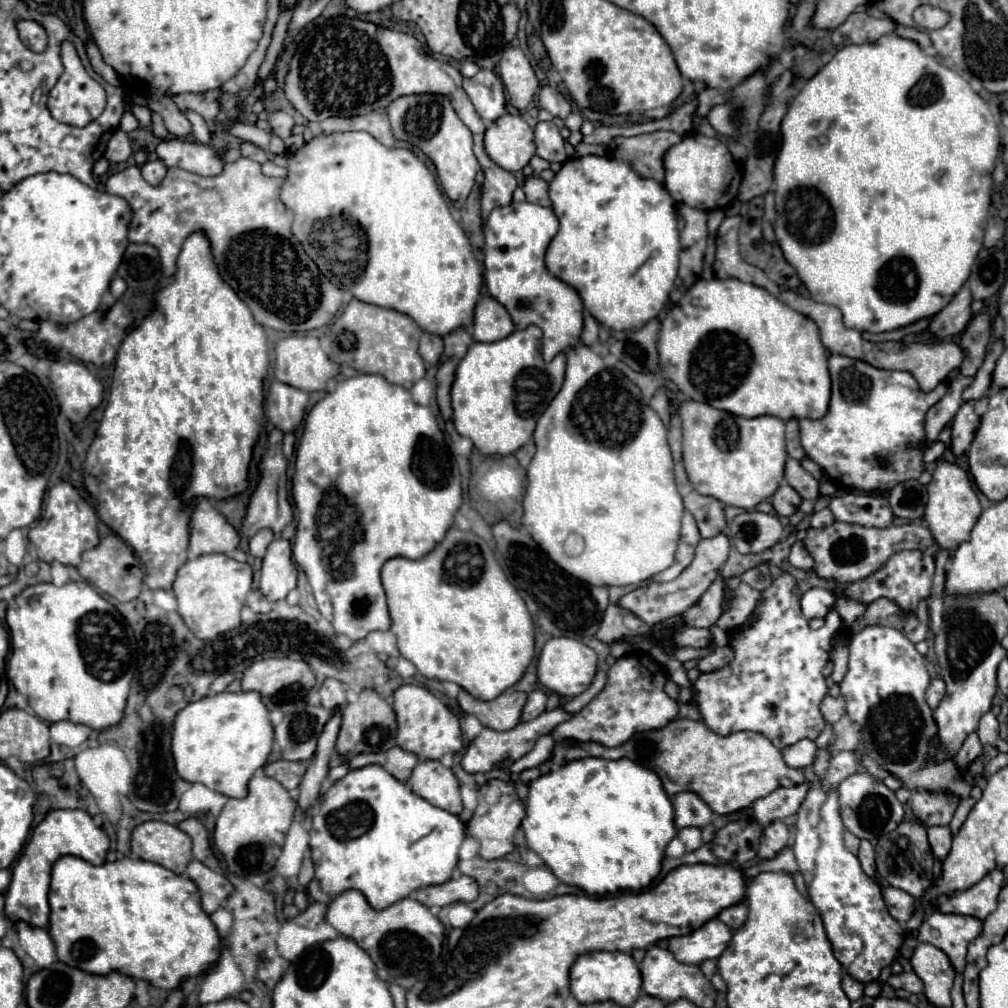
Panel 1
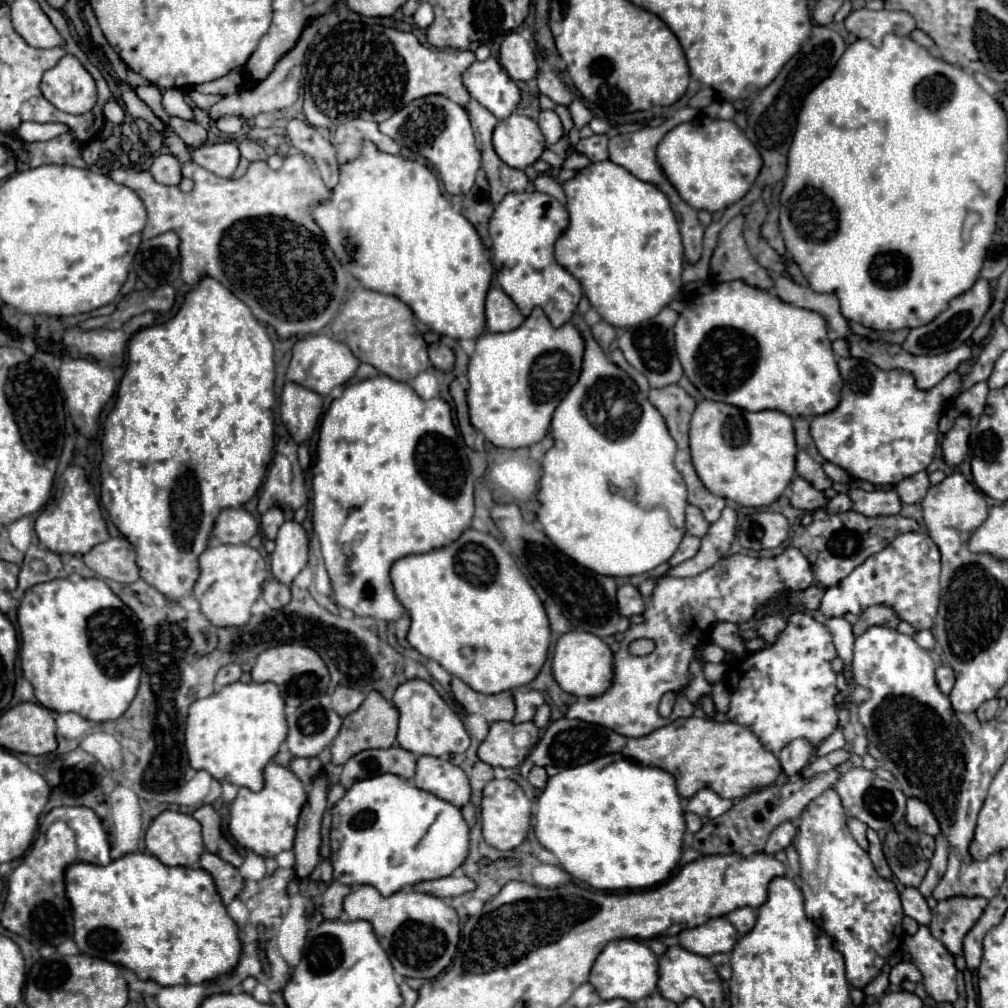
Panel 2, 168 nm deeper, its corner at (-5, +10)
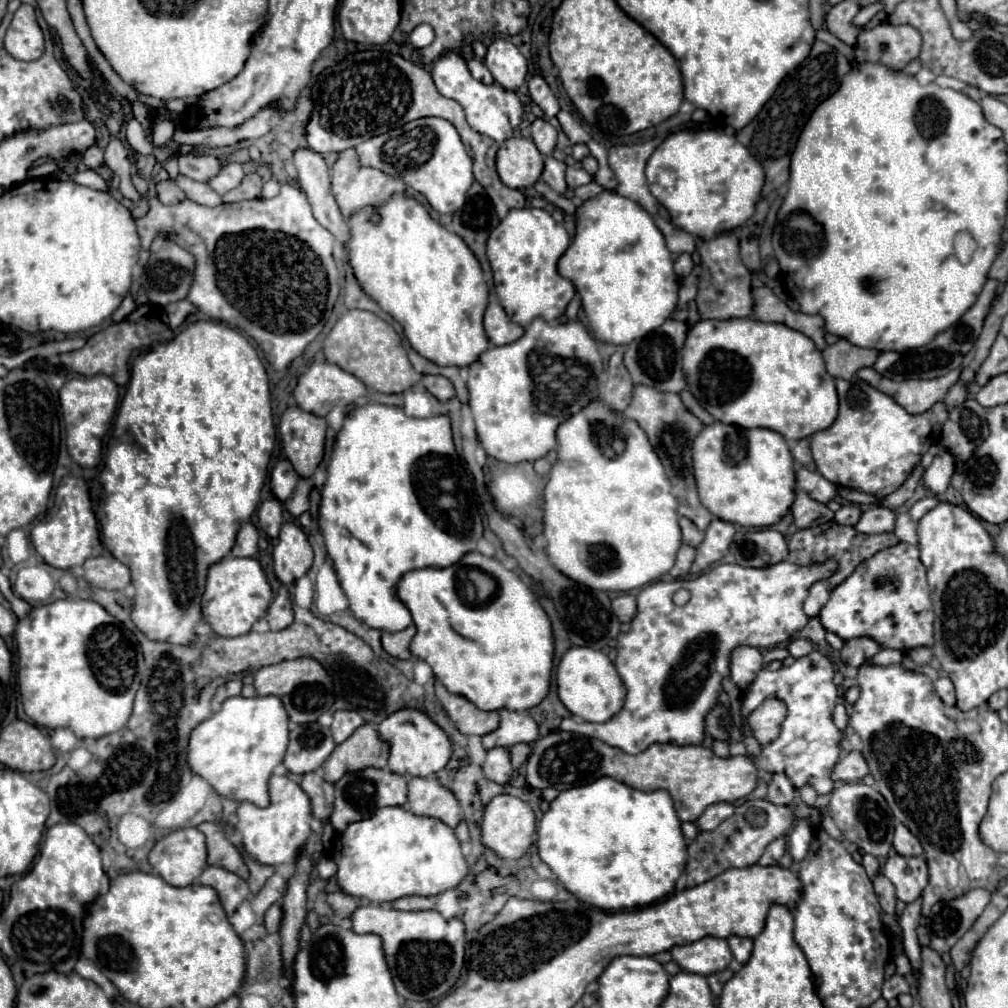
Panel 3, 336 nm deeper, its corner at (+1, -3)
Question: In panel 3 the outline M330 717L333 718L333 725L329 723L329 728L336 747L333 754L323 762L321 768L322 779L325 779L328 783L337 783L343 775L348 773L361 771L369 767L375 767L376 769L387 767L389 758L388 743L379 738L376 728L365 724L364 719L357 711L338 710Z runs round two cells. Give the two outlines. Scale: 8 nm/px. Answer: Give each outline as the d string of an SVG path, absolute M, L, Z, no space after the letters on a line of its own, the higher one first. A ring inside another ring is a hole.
M338 710L331 714L330 717L333 718L333 725L329 723L329 728L336 745L346 741L350 735L355 733L355 730L365 724L364 719L357 711Z
M364 724L346 741L336 745L333 754L323 762L322 779L328 783L337 783L348 773L369 767L383 769L387 767L388 758L388 743L379 738L376 728Z

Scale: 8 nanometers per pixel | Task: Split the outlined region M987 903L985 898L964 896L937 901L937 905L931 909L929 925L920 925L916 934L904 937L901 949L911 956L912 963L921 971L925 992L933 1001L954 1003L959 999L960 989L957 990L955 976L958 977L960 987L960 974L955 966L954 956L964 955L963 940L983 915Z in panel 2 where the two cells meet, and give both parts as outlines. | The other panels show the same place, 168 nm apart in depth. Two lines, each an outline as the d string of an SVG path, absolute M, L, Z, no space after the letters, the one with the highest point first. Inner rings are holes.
M954 896L948 900L937 901L937 905L931 909L931 921L928 925L931 935L940 940L953 956L964 955L963 940L983 915L987 903L988 900L985 898L964 896Z
M920 925L918 930L916 934L904 937L901 949L911 956L912 963L921 971L922 984L927 995L937 1003L954 1003L960 995L960 989L957 990L957 980L955 980L957 976L960 987L960 974L955 966L955 958L940 940L931 935L928 925Z

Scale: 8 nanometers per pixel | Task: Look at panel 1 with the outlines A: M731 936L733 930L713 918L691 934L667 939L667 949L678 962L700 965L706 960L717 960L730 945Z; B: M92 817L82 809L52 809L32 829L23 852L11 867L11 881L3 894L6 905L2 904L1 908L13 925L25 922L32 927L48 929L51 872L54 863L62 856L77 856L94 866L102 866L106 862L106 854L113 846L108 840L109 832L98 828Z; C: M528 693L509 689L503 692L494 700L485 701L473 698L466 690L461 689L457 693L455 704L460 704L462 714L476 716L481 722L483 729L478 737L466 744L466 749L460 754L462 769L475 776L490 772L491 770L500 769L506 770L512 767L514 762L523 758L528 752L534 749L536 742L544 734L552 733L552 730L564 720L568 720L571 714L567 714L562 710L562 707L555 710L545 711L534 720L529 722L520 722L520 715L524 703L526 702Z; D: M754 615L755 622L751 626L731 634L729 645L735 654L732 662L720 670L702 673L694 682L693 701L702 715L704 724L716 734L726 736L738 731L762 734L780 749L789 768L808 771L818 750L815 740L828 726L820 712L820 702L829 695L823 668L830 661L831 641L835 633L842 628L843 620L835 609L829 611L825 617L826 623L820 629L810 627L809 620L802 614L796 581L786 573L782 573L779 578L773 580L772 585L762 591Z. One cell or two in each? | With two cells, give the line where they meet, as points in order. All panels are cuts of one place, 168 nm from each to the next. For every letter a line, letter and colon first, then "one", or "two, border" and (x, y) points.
A: one
B: one
C: two, border (519, 721), (507, 730), (483, 727)
D: two, border (814, 741), (804, 737), (790, 745), (786, 745), (781, 751)

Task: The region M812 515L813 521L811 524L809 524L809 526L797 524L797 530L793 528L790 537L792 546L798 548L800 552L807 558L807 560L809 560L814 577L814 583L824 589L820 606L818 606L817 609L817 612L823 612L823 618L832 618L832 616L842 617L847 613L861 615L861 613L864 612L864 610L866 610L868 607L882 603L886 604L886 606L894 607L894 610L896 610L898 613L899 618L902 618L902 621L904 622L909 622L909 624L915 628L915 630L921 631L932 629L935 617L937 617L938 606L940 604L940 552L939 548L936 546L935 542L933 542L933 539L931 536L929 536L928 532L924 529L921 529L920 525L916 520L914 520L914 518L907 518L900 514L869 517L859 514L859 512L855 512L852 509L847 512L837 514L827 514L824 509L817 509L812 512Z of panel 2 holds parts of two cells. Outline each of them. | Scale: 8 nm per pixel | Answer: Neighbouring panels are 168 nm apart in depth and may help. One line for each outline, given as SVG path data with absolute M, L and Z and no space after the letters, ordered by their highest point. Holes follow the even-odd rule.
M817 509L812 512L812 515L811 524L809 526L797 524L797 530L793 528L790 537L792 546L798 548L809 560L814 583L822 589L839 584L872 554L878 554L893 542L896 535L922 530L914 518L907 518L900 514L869 517L852 509L837 514L827 514L824 509Z
M926 530L898 534L893 542L878 554L872 554L839 584L824 589L817 612L823 612L823 618L842 617L847 613L861 615L868 607L882 603L894 607L899 618L915 630L932 629L940 604L940 572L939 548Z

